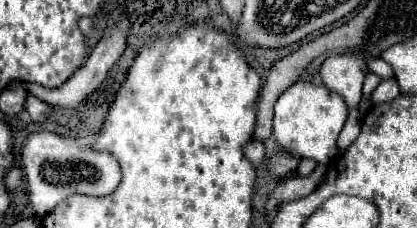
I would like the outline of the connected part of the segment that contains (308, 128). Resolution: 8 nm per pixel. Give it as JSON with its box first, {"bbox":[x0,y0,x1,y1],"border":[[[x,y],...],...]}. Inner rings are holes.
{"bbox":[274,81,348,163],"border":[[[296,81],[278,97],[274,105],[274,139],[280,151],[292,157],[330,163],[336,155],[336,139],[346,117],[348,107],[336,91],[330,91],[324,85],[316,87],[312,83]]]}

